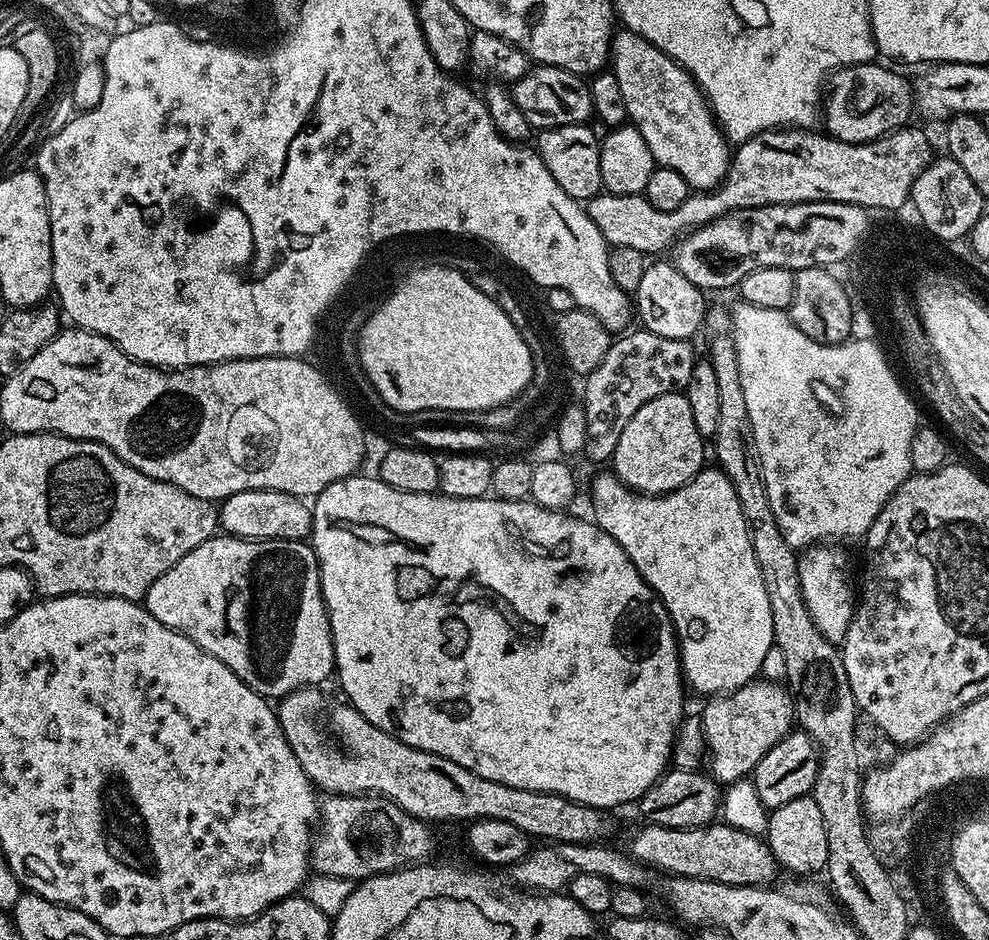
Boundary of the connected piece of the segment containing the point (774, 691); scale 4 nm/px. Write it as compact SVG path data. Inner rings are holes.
M757 678L751 680L746 686L742 686L733 692L725 692L719 696L713 696L702 711L704 740L707 744L706 768L713 780L721 786L736 783L745 779L762 762L762 754L770 750L782 738L793 731L794 728L794 697L783 683L774 680Z

